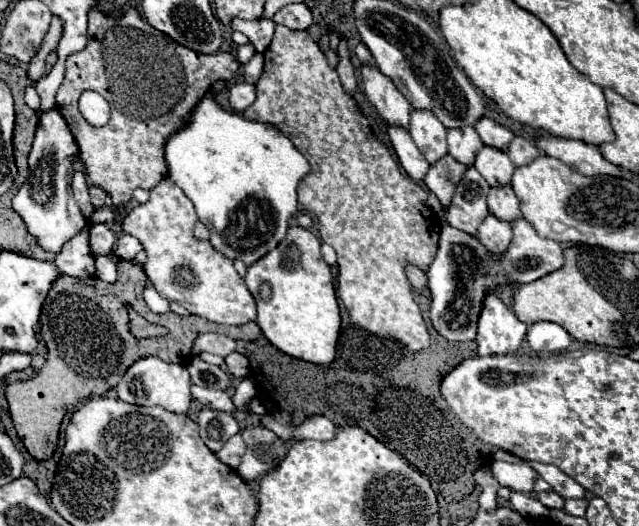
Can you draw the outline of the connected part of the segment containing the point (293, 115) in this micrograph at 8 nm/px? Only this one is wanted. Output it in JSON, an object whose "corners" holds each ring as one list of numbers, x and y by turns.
{"corners":[[276,25,274,39,264,51,264,73,256,83,256,101,242,115,252,121,274,123,308,159,312,171,298,187,298,201,304,209,316,213,322,241,332,245,338,255,338,295,352,323,374,335,390,337,408,351,428,349,431,337,418,305,412,301,406,267,416,265,422,271,430,269,438,251,440,221,434,211,426,207,426,189,404,173,386,143,374,135,356,99,344,91,336,69,328,65,326,55,306,31]]}

